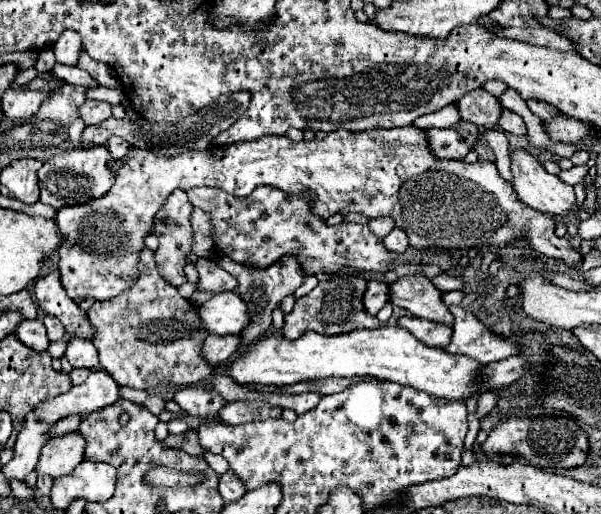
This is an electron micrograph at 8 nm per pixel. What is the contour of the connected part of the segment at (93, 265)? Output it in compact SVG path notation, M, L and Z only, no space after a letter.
M415 126L393 128L393 130L365 130L365 132L347 132L337 130L327 134L325 140L299 142L293 144L285 136L263 136L261 140L227 144L221 146L221 158L215 158L211 148L207 150L183 150L173 156L157 156L151 148L129 146L129 160L111 160L109 170L115 174L113 188L95 200L85 204L65 206L57 210L57 226L63 236L59 246L59 272L61 284L67 294L75 298L95 298L109 300L121 292L129 292L133 282L139 276L139 250L145 248L145 236L151 232L153 216L163 206L167 196L175 190L191 190L197 186L209 186L225 190L231 196L243 198L249 196L257 186L273 186L289 194L305 196L307 190L317 198L313 200L313 214L327 220L333 214L349 214L359 212L367 218L389 216L395 220L399 228L409 236L409 244L415 250L481 250L485 246L505 246L517 240L525 240L537 254L549 258L561 258L567 266L581 264L581 254L571 248L571 244L559 236L555 236L555 216L545 216L545 212L537 212L535 208L525 206L513 186L501 178L497 166L487 160L477 160L467 164L463 160L437 160L429 152L429 140L425 140L425 132Z

